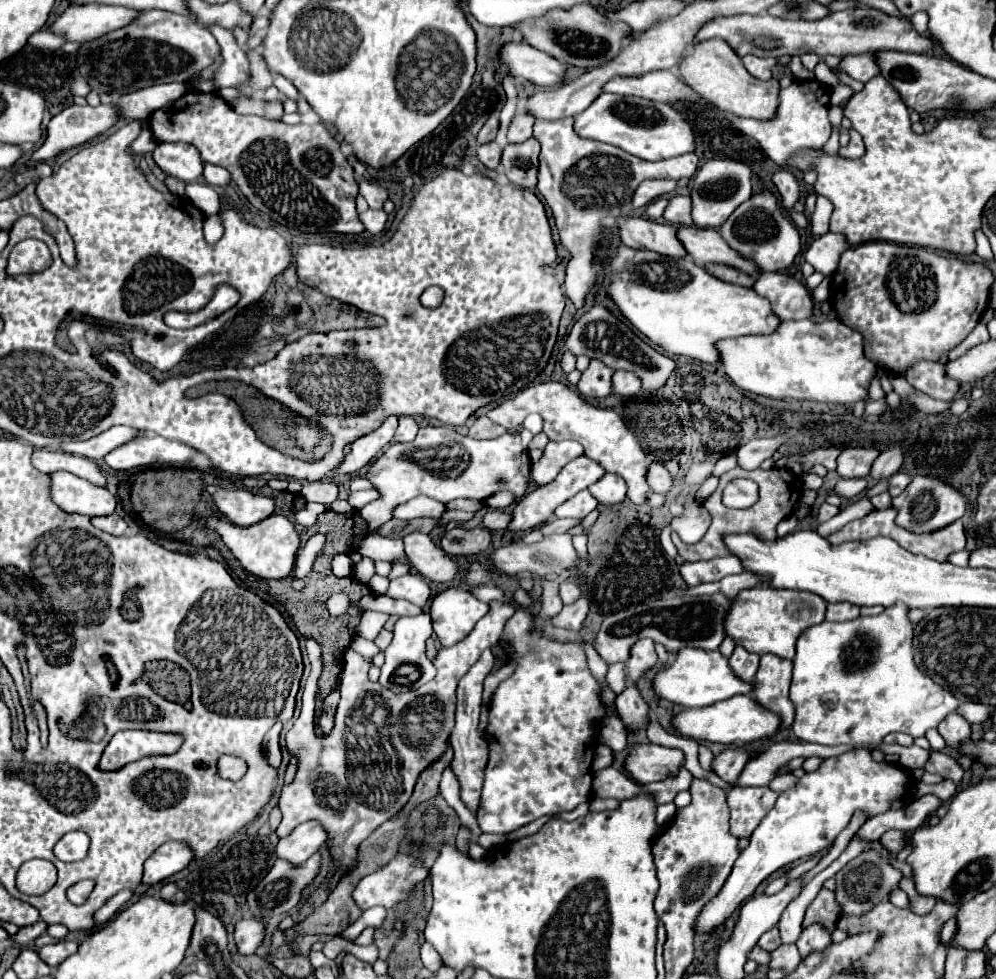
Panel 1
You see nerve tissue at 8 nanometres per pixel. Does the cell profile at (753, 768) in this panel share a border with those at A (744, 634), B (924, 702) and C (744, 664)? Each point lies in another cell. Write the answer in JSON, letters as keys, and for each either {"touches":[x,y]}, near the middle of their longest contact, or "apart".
{"A":"apart","B":{"touches":[827,745]},"C":"apart"}

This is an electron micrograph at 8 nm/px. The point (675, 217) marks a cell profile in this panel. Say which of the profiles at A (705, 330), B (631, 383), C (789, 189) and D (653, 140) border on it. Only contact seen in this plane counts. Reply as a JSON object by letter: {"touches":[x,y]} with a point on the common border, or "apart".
{"A":"apart","B":"apart","C":"apart","D":"apart"}

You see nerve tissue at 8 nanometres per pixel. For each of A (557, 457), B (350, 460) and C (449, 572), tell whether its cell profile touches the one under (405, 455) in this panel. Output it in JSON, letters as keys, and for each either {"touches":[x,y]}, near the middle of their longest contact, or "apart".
{"A":{"touches":[530,470]},"B":{"touches":[383,451]},"C":{"touches":[404,546]}}

